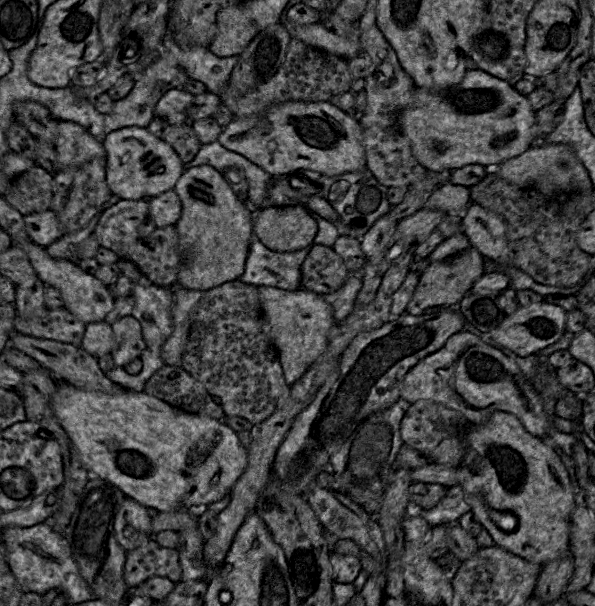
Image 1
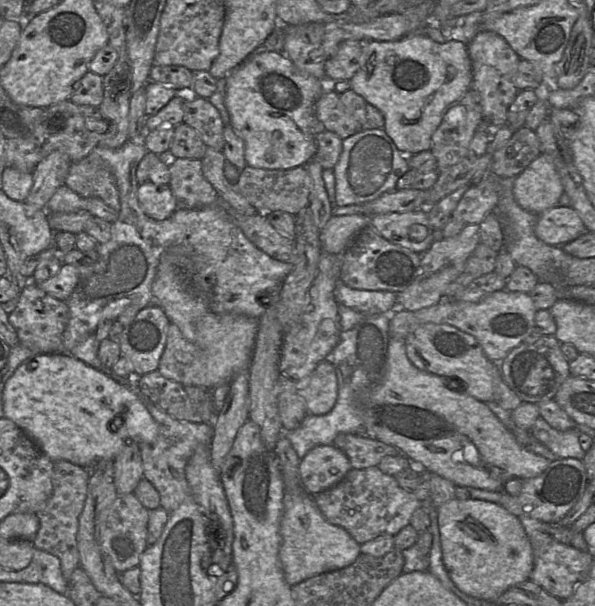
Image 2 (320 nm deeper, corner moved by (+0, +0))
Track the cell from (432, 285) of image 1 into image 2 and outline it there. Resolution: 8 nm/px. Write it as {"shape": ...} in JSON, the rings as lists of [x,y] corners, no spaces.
{"shape":[[[466,224],[461,232],[456,236],[433,241],[432,245],[426,252],[419,253],[423,254],[423,256],[421,257],[419,274],[414,282],[404,291],[396,293],[397,304],[400,305],[404,310],[416,311],[433,306],[443,300],[449,300],[444,299],[444,292],[446,288],[462,273],[467,259],[470,257],[479,242],[481,242],[479,224]]]}

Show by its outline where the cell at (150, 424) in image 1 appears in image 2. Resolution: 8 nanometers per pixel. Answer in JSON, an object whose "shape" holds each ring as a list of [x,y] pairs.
{"shape":[[[37,354],[22,362],[5,383],[3,394],[4,417],[17,424],[37,448],[54,462],[66,460],[91,469],[100,460],[113,459],[129,443],[154,443],[158,425],[142,397],[128,384],[114,380],[71,354]]]}

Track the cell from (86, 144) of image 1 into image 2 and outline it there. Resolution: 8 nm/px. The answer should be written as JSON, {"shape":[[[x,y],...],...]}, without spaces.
{"shape":[[[91,152],[80,161],[70,164],[65,185],[83,198],[100,198],[118,213],[120,211],[115,180],[96,153]]]}

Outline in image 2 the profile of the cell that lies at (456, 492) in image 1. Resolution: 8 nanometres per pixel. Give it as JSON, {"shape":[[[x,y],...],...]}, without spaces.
{"shape":[[[378,466],[352,468],[339,483],[313,498],[328,522],[347,530],[361,545],[382,535],[396,535],[410,524],[414,511],[423,504],[412,492],[401,488],[394,476],[383,473]]]}

